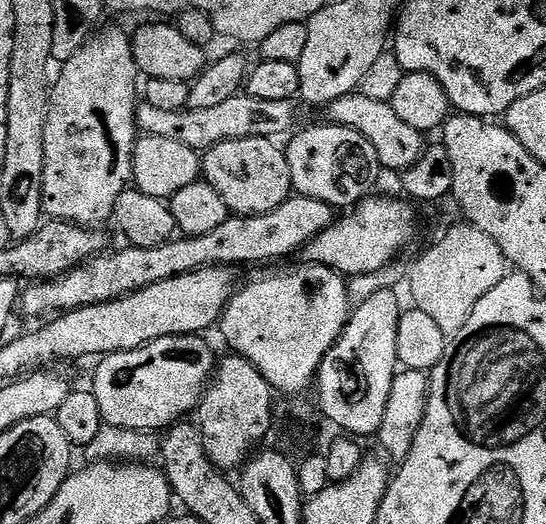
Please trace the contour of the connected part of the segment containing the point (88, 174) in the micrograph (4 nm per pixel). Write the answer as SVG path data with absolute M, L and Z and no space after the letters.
M104 27L90 35L89 40L67 62L60 64L61 76L52 80L47 121L43 129L45 168L41 196L44 214L62 225L90 229L96 228L96 223L108 224L112 220L115 201L119 201L121 194L133 183L133 147L139 138L139 72L131 39L117 27Z

